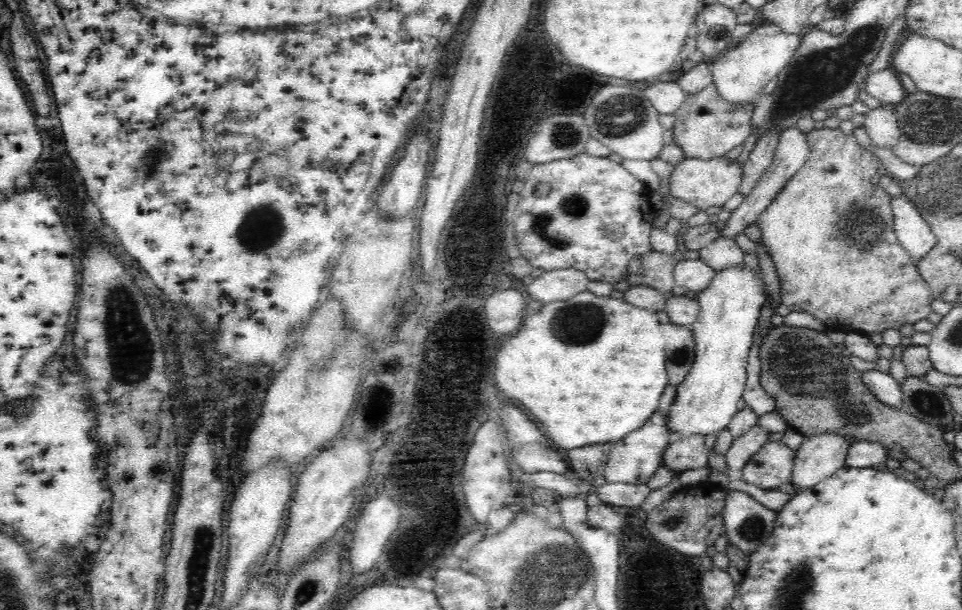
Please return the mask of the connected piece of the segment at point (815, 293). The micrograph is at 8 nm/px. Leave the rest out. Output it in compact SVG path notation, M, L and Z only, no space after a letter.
M822 127L812 129L807 133L808 144L810 147L809 158L804 162L798 172L792 175L792 178L780 188L776 193L774 200L767 204L767 207L759 214L757 218L758 228L761 230L761 242L766 246L766 252L772 258L778 278L780 279L780 302L788 306L791 311L804 311L812 314L812 317L822 321L827 329L836 329L844 333L849 331L860 332L862 334L883 333L888 329L898 329L903 324L914 324L930 314L930 303L935 299L929 284L922 278L918 272L918 267L910 258L910 255L902 248L896 236L894 219L891 207L891 197L882 187L872 184L872 176L878 172L881 163L880 160L860 146L853 134L846 135L839 128L832 129Z

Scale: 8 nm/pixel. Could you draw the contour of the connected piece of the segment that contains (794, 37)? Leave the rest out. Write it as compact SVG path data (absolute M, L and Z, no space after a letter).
M754 23L754 29L740 42L734 43L733 49L709 60L712 83L718 94L726 102L754 102L762 94L766 84L788 64L801 40L802 35L784 32L778 25Z

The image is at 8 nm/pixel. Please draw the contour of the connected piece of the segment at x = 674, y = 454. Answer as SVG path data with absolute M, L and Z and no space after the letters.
M682 436L670 443L663 452L663 466L676 472L709 466L706 436Z

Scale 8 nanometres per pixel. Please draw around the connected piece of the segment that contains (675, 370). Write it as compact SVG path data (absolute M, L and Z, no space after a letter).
M667 323L662 324L661 331L665 338L668 385L676 387L678 384L682 384L694 364L696 352L693 325L678 326Z

